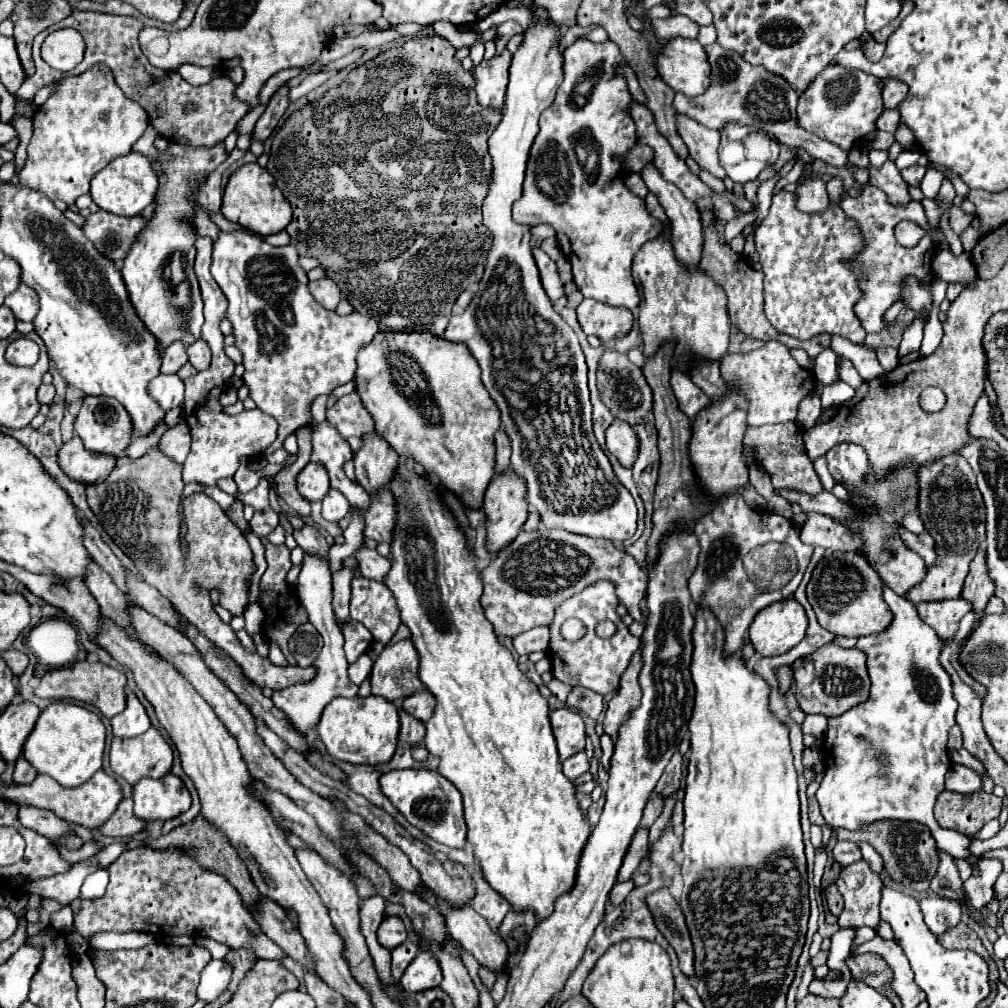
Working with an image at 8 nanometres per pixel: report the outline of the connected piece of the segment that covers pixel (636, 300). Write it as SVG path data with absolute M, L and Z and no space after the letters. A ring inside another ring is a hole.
M580 38L564 50L564 82L554 102L540 116L540 132L530 150L524 194L512 212L520 224L554 226L558 244L572 264L574 282L584 298L634 310L640 304L640 294L630 274L632 258L642 244L662 232L662 224L650 216L644 200L634 196L622 182L618 158L636 144L636 126L628 114L632 96L626 82L614 76L620 62L624 58L610 40L594 44ZM586 80L592 82L592 88L582 96L576 88Z

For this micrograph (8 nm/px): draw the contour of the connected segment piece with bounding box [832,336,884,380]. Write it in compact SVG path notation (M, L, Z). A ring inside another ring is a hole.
M832 336L832 350L836 354L842 354L848 360L852 360L854 368L858 370L858 374L864 380L872 380L872 378L884 374L874 350L866 350L864 346L856 346L856 344L848 342L846 338L840 338L840 336Z

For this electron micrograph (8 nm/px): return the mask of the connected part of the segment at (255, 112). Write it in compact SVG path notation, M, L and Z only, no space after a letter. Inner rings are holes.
M259 104L256 108L250 109L247 112L246 116L244 116L237 124L236 129L239 136L253 132L255 124L266 109L266 106L267 105L265 104Z

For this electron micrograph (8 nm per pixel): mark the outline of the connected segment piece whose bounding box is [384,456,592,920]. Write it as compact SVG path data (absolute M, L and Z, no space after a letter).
M400 456L400 464L396 468L396 476L392 478L392 484L388 486L390 492L394 494L396 500L396 528L392 530L394 538L390 544L390 562L392 568L388 572L388 576L384 578L384 584L390 588L390 592L396 598L396 606L400 610L400 622L408 626L410 634L412 634L412 644L416 646L418 652L418 660L420 660L420 668L418 668L418 676L422 680L422 684L426 686L428 692L434 694L436 698L436 708L434 708L434 716L430 718L430 722L426 722L426 738L424 738L424 746L426 750L436 756L440 760L438 764L438 772L448 778L458 792L464 798L464 818L466 818L466 826L468 826L468 840L474 844L474 854L480 860L480 866L484 870L484 878L486 882L498 892L502 894L510 906L514 906L516 910L536 910L538 920L546 918L556 902L556 896L568 892L574 886L574 878L576 878L576 868L578 868L578 860L580 860L580 852L590 836L590 826L578 806L576 800L576 790L574 784L562 774L560 768L560 760L558 760L558 750L556 750L556 742L554 742L554 734L550 730L550 720L548 720L548 702L546 698L542 698L538 686L520 672L518 662L514 660L514 656L498 642L492 624L486 620L484 610L480 606L480 596L484 590L484 584L480 580L480 572L476 570L476 554L472 552L472 548L468 546L468 540L464 536L464 532L460 530L456 518L450 514L450 510L446 508L440 490L442 486L438 482L432 482L430 478L424 478L424 468L422 464L416 464L416 460L408 458L408 456Z

